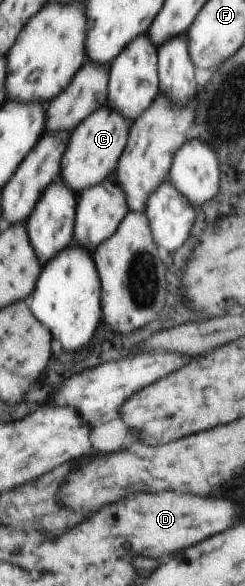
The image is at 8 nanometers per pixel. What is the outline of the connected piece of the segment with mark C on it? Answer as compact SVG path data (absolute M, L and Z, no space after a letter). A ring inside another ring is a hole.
M95 110L79 130L71 132L71 146L67 146L67 158L63 158L63 174L59 178L71 186L71 190L85 190L106 180L116 169L125 150L133 122L123 118L119 110Z

